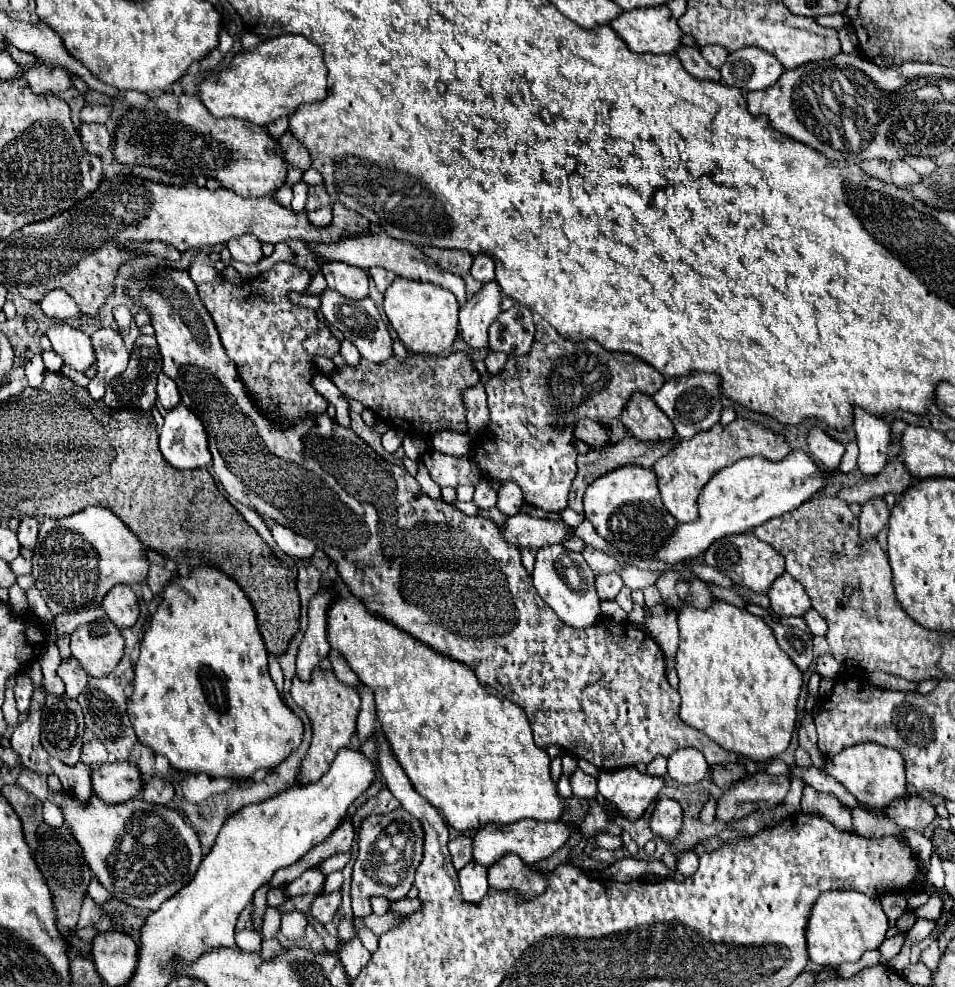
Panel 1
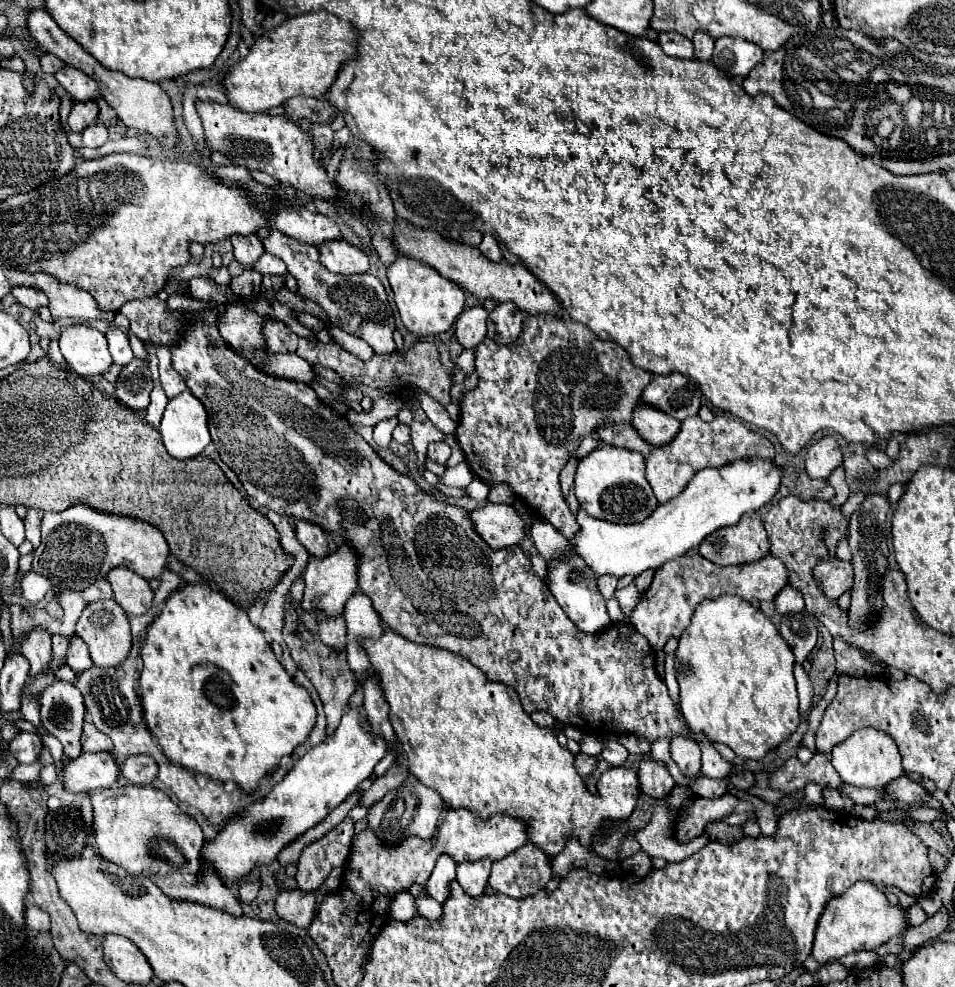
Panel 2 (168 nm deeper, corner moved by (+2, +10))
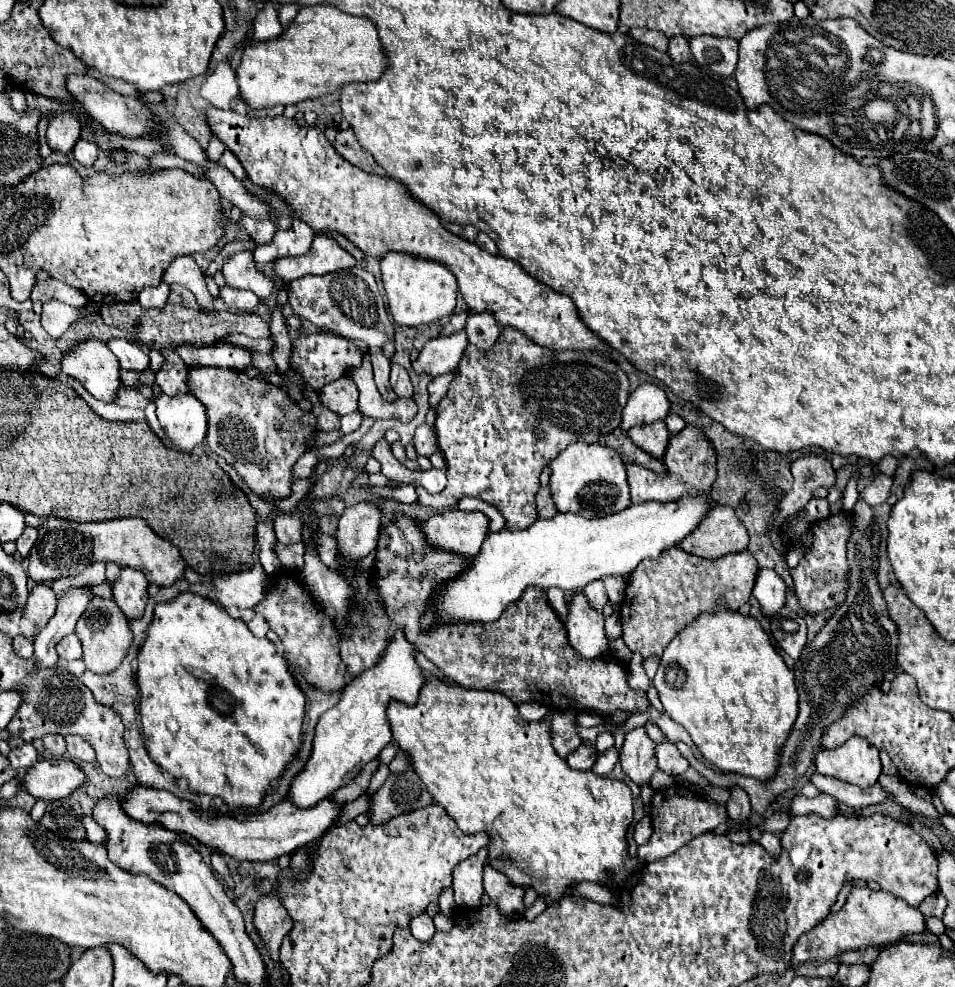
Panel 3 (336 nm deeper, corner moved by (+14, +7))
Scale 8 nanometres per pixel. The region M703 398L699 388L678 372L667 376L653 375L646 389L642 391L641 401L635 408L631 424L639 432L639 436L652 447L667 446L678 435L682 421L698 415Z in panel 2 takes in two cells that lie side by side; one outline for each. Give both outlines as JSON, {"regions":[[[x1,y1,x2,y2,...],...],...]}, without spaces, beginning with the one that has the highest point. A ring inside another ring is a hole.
{"regions":[[[678,372,667,376,653,375,641,395,644,404,658,408,681,423,698,415,703,398,699,388]],[[642,401,635,408,631,424,639,432,639,436,652,447,667,446,681,428,679,420]]]}

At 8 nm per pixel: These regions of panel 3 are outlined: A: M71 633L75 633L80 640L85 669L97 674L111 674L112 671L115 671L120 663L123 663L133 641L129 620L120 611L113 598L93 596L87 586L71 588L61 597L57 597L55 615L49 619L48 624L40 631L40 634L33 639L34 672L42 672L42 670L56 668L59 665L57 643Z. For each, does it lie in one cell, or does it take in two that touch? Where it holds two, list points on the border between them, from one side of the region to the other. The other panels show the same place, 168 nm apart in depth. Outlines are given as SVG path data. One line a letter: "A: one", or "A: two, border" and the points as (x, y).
A: two, border (93, 596), (77, 619), (74, 625), (75, 632)

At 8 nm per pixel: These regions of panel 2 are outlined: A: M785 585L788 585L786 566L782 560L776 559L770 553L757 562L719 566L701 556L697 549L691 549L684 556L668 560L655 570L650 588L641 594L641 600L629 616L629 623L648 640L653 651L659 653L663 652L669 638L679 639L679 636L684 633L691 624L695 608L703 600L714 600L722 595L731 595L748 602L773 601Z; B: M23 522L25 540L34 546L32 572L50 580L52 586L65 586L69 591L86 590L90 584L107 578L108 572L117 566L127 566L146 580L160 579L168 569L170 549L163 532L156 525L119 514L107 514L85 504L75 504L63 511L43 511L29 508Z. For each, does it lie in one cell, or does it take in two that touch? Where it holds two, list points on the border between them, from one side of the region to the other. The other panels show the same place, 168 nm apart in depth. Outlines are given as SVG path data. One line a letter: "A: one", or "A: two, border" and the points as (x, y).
A: one
B: two, border (42, 512), (40, 517), (40, 543), (34, 549)

